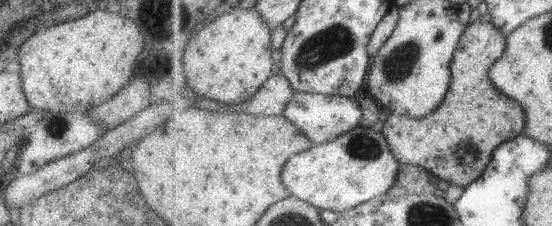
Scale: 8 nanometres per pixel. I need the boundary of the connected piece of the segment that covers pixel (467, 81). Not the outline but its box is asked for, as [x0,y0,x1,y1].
[379,19,528,188]

